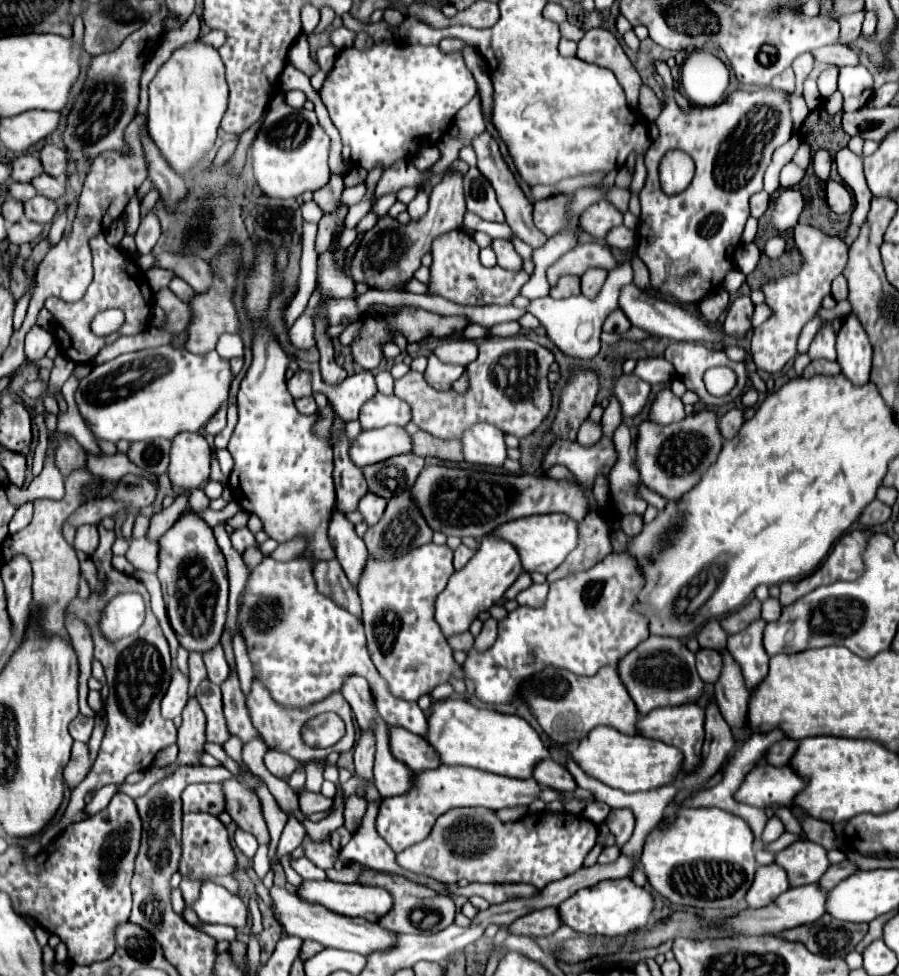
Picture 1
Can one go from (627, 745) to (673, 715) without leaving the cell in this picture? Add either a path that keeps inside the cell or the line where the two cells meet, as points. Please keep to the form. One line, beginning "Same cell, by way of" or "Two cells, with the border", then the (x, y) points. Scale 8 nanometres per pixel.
Two cells, with the border (637, 734), (652, 740), (660, 740), (660, 742), (665, 742), (681, 750), (683, 771), (680, 772), (680, 778)

